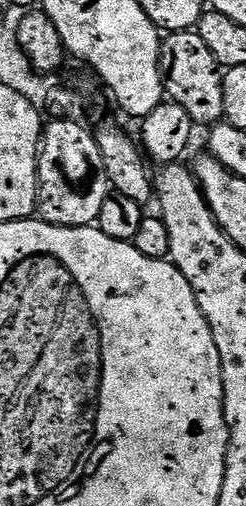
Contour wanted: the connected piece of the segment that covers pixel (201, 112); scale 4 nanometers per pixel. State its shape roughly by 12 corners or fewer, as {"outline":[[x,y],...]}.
{"outline":[[198,31],[166,33],[166,99],[192,125],[223,120],[223,72]]}

